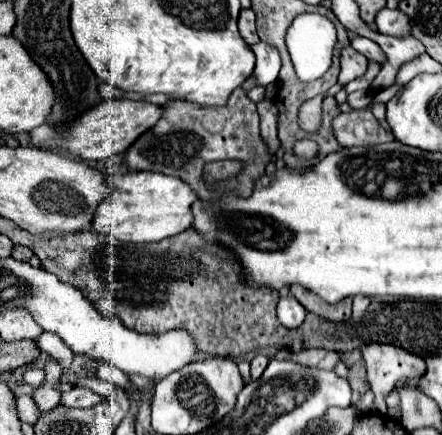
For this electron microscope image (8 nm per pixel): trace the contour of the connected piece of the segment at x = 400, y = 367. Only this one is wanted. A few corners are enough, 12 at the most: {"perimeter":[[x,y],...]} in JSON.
{"perimeter":[[391,344],[361,346],[375,394],[371,412],[399,380],[425,374],[425,360]]}

